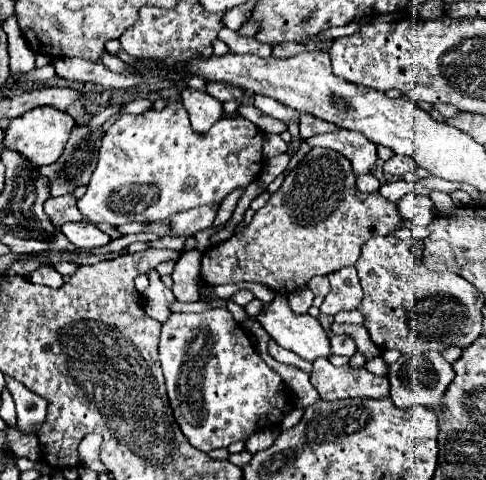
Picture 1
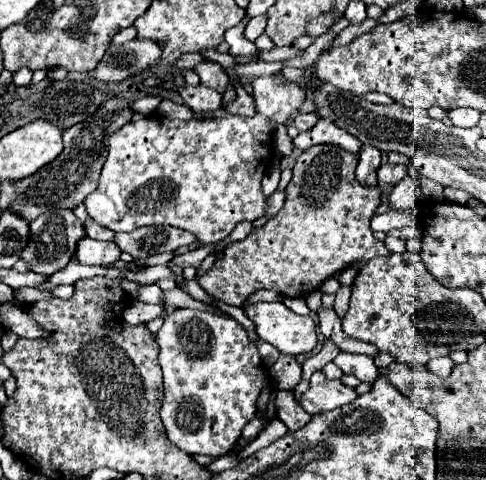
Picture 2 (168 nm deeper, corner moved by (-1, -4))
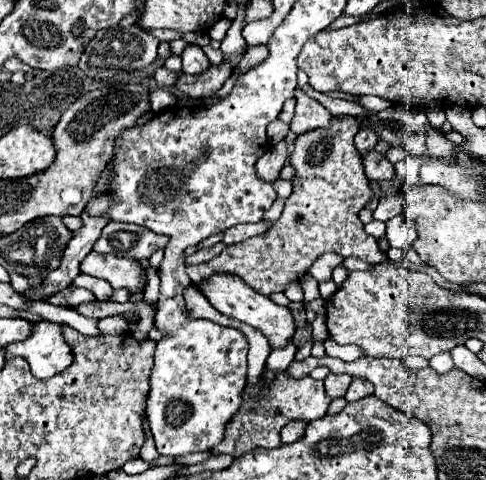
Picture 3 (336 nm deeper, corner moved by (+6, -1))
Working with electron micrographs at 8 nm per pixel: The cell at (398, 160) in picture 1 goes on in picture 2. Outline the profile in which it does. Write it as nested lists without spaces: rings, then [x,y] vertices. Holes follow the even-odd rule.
[[[384,163],[378,169],[378,181],[382,183],[390,183],[396,185],[402,177],[406,177],[406,165],[392,165],[392,163]]]

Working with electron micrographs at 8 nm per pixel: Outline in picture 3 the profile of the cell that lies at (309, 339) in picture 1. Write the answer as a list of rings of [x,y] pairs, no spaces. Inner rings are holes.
[[[215,274],[213,278],[201,282],[201,284],[199,284],[199,290],[203,292],[203,296],[205,296],[221,314],[225,314],[225,316],[229,316],[229,318],[235,318],[235,320],[241,320],[241,322],[245,322],[245,324],[249,324],[249,326],[261,330],[261,332],[267,336],[271,348],[285,348],[285,346],[293,340],[293,336],[295,336],[295,332],[297,332],[297,324],[295,324],[293,314],[291,314],[289,308],[279,306],[279,304],[271,302],[267,296],[255,292],[255,290],[249,288],[239,276],[233,276],[233,274]]]

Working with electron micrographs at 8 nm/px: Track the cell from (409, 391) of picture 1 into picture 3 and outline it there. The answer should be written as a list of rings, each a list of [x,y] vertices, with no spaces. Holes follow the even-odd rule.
[[[439,352],[435,354],[431,360],[429,360],[429,366],[435,370],[435,372],[449,372],[453,368],[453,360],[451,360],[451,354],[449,352]]]

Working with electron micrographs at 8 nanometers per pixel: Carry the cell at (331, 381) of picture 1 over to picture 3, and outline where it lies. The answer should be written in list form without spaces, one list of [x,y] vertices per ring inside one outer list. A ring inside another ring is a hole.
[[[285,372],[277,374],[271,384],[271,390],[265,394],[265,398],[257,400],[263,384],[265,384],[263,380],[253,388],[247,384],[245,404],[241,404],[241,412],[237,412],[237,416],[233,416],[233,420],[229,422],[225,440],[221,444],[217,444],[217,448],[213,448],[213,454],[231,454],[233,458],[237,458],[257,446],[277,448],[279,432],[289,420],[305,420],[305,422],[315,420],[319,416],[325,416],[327,408],[331,404],[331,398],[327,396],[323,382],[313,380],[311,376],[295,380],[295,378],[289,378]]]

